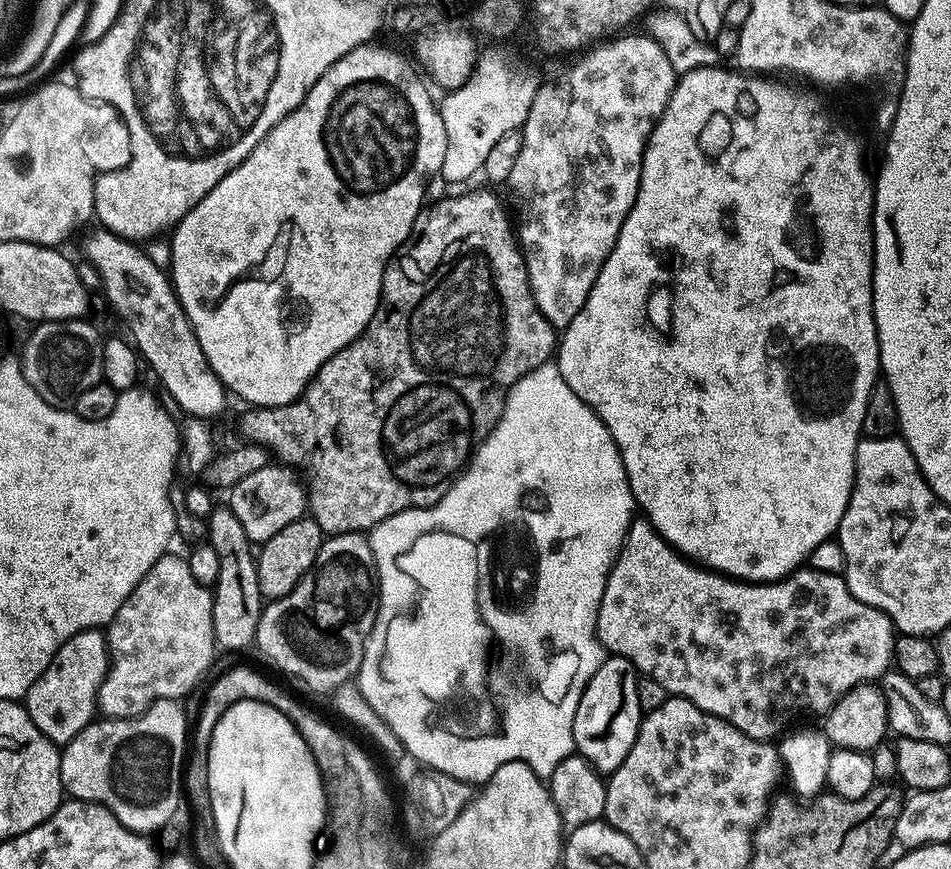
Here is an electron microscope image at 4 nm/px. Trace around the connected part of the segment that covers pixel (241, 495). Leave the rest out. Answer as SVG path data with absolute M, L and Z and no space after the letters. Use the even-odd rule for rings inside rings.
M270 462L262 466L262 470L254 470L254 474L246 474L242 482L227 489L227 507L231 508L234 518L242 522L242 530L246 530L253 545L265 544L278 530L290 526L290 522L301 519L306 512L306 490L296 482L296 475L289 467Z

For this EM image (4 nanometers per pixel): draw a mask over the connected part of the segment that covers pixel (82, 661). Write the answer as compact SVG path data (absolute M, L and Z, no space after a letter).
M89 630L74 634L59 648L46 670L30 686L22 703L30 718L46 738L58 746L69 744L81 730L91 724L97 715L96 695L108 673L110 657L108 641L100 630Z

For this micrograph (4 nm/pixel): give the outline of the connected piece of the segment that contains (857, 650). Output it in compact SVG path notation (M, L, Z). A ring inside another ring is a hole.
M636 518L632 521L628 536L620 547L618 558L608 575L596 619L596 636L600 639L605 653L626 658L636 667L640 676L649 676L654 678L654 682L662 682L669 696L681 696L694 702L694 706L706 710L706 714L714 714L730 722L750 738L772 742L789 727L787 724L795 716L819 717L821 714L827 714L855 684L879 681L884 673L893 667L898 633L892 619L886 613L850 594L843 575L815 572L811 566L804 566L782 580L773 580L767 584L741 582L703 566L697 566L693 561L681 556L671 544L667 544L648 519Z

